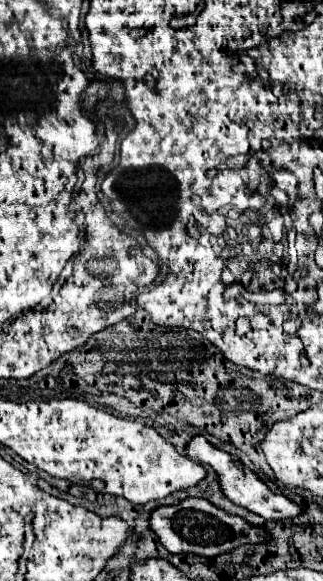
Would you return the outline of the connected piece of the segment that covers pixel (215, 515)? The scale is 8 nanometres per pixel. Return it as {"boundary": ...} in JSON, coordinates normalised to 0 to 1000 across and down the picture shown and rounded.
{"boundary":[[[576,857],[557,861],[551,867],[526,871],[489,871],[464,885],[464,909],[489,923],[495,936],[526,950],[526,954],[557,954],[557,950],[594,950],[632,960],[663,960],[675,954],[712,950],[743,936],[805,936],[824,933],[817,912],[799,905],[768,902],[743,888],[718,888],[693,878],[675,878],[663,867],[638,864],[632,857]]]}

